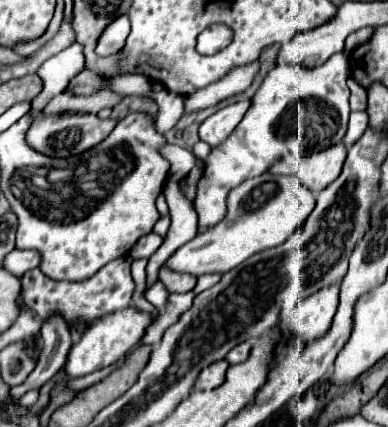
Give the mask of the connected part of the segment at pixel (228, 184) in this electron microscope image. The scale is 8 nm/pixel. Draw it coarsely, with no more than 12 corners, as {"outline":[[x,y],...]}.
{"outline":[[348,57],[274,65],[238,129],[206,157],[204,231],[226,195],[300,141],[348,129]]}

